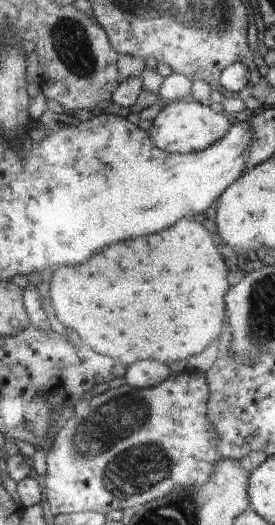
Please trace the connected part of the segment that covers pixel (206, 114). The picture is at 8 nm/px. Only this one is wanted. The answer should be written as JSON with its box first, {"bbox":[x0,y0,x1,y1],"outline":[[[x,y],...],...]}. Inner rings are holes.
{"bbox":[150,98,232,154],"outline":[[[193,98],[191,101],[174,101],[164,107],[153,121],[150,133],[160,148],[168,152],[190,154],[212,148],[226,138],[232,127],[226,113],[216,112],[210,105]]]}

